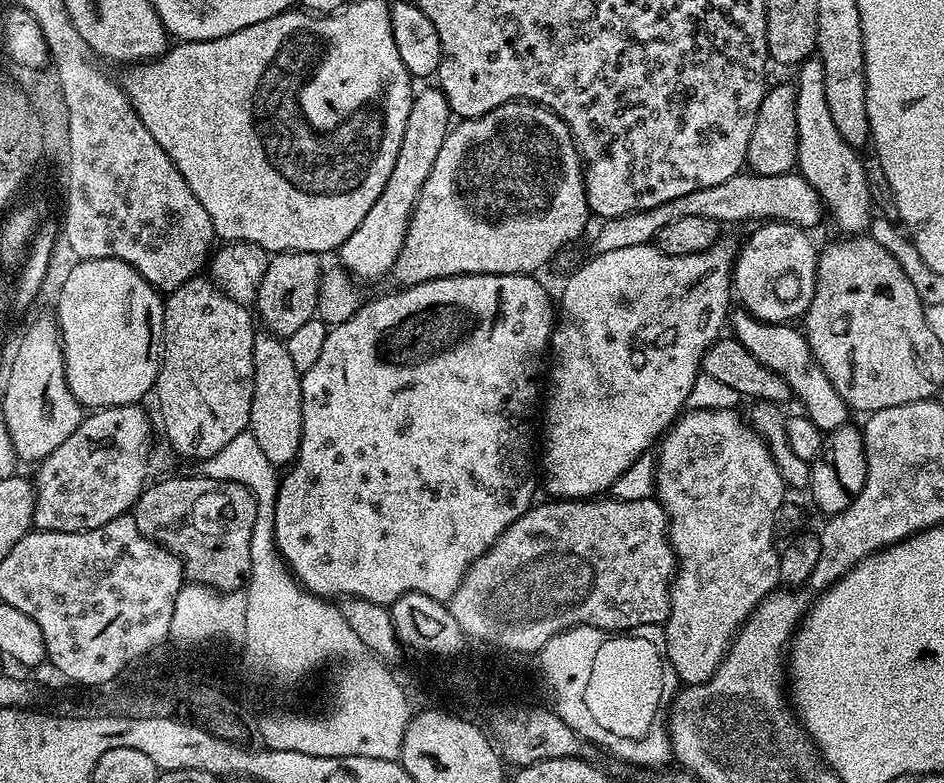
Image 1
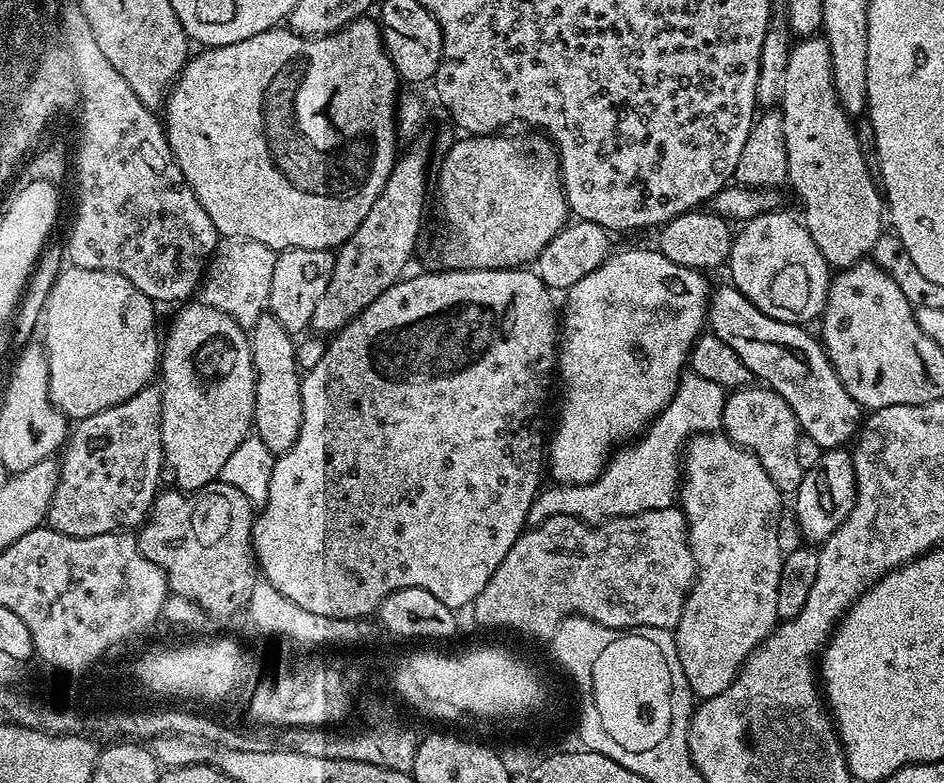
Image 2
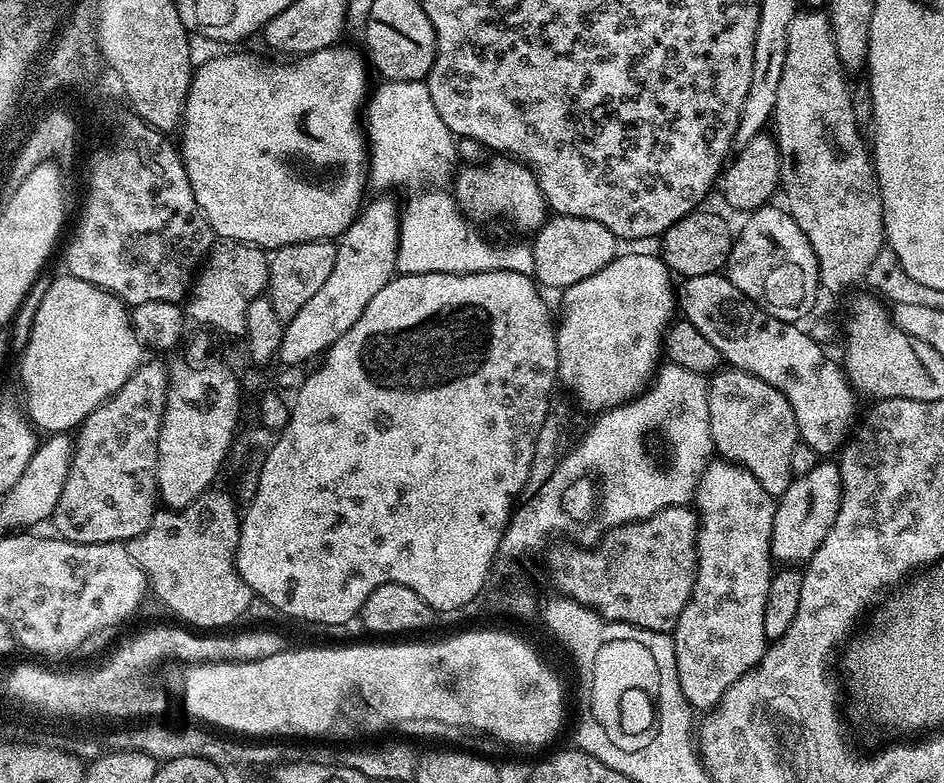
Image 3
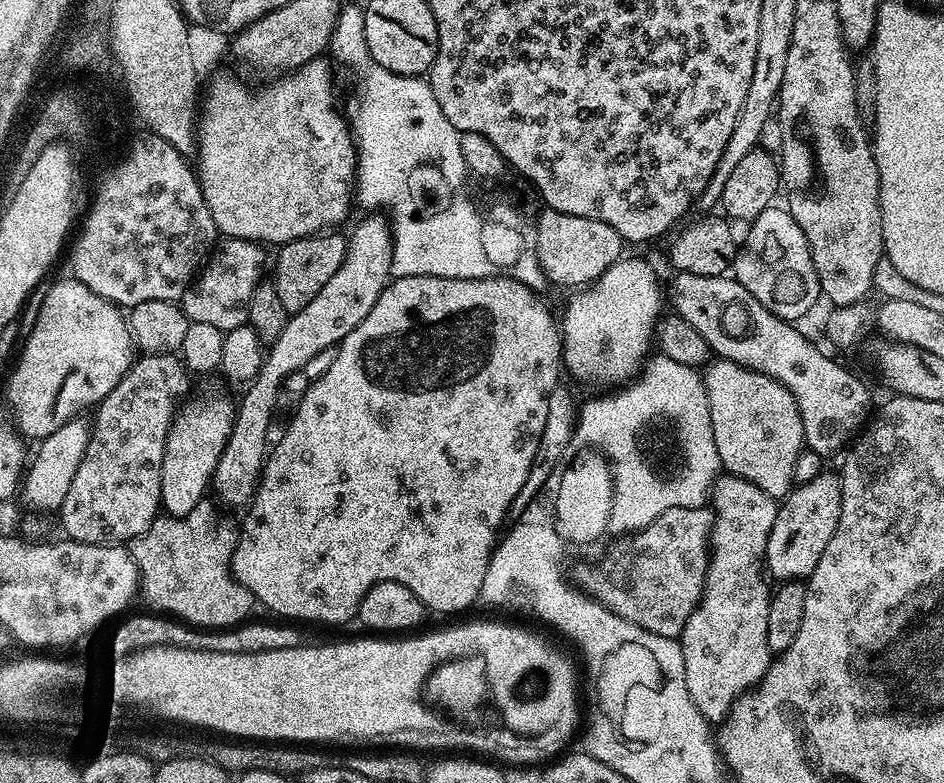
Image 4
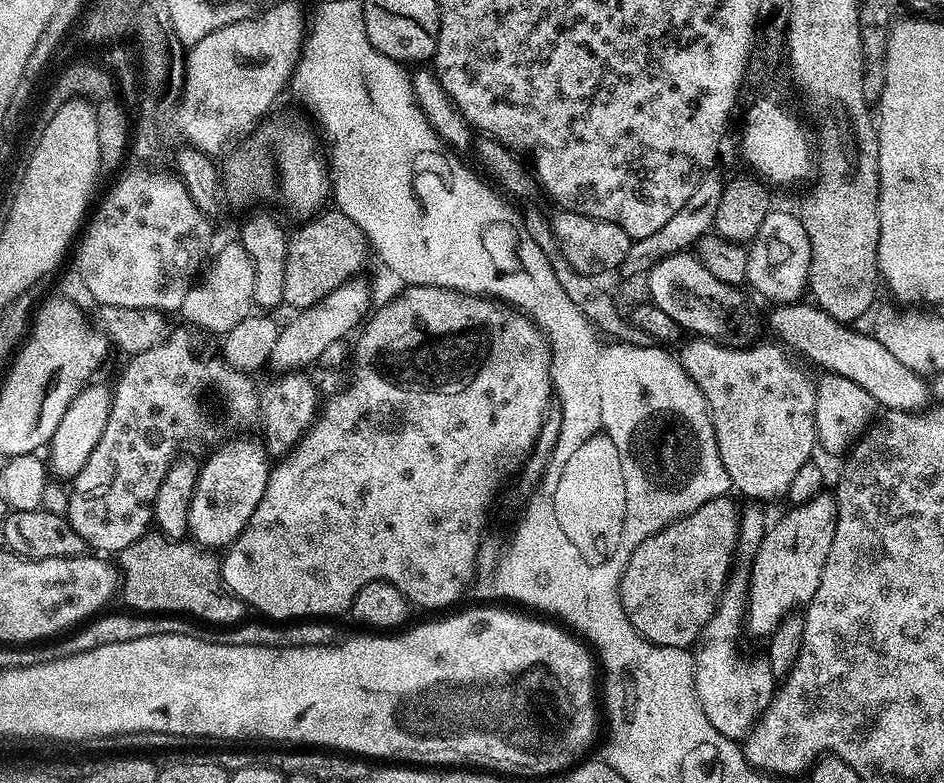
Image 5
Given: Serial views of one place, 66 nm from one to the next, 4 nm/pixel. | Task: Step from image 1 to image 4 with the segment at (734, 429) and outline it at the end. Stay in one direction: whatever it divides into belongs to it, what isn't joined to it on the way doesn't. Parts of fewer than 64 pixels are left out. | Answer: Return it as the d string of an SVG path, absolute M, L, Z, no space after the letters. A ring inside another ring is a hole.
M724 474L714 485L710 504L716 513L716 522L710 541L710 561L707 582L704 583L704 597L680 631L678 639L682 646L682 658L686 662L686 690L690 690L694 706L698 706L709 724L716 726L728 719L741 696L764 679L766 670L774 659L774 654L766 642L770 587L768 588L769 581L766 579L764 555L770 530L774 526L778 500L742 478Z

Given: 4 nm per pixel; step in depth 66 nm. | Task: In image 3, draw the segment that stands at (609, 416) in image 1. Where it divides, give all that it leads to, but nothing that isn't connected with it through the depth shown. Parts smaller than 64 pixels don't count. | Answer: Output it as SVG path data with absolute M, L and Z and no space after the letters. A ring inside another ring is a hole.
M628 252L625 256L617 255L604 269L576 285L563 289L564 317L561 320L559 317L556 333L558 376L576 395L577 402L589 408L592 414L629 403L653 383L654 373L661 363L660 354L662 358L666 348L666 333L674 320L672 315L678 312L678 296L672 293L672 280L673 273L663 259L656 257L655 260L644 252Z

